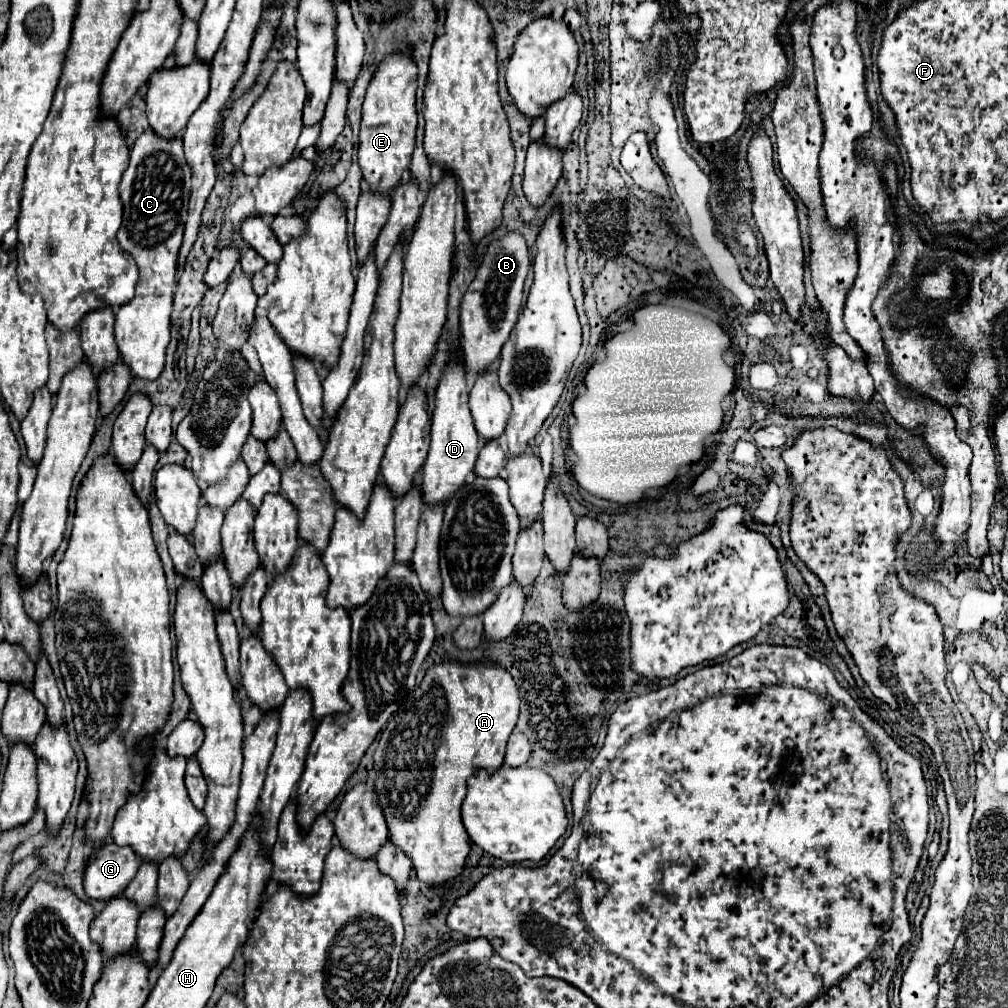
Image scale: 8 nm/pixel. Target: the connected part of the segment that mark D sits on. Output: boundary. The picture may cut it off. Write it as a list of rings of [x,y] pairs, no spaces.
[[[451,360],[443,372],[441,384],[435,392],[435,410],[431,424],[431,448],[427,462],[421,472],[421,498],[427,506],[451,500],[455,492],[465,484],[467,476],[473,472],[477,454],[479,454],[479,436],[475,432],[471,412],[469,412],[469,394],[463,362]]]

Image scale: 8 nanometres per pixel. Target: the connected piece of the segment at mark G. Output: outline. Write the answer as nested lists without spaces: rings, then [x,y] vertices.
[[[105,844],[95,850],[85,868],[85,894],[95,900],[109,900],[111,896],[119,896],[125,892],[127,884],[135,878],[141,860],[131,852],[131,848],[121,848],[117,844]]]

